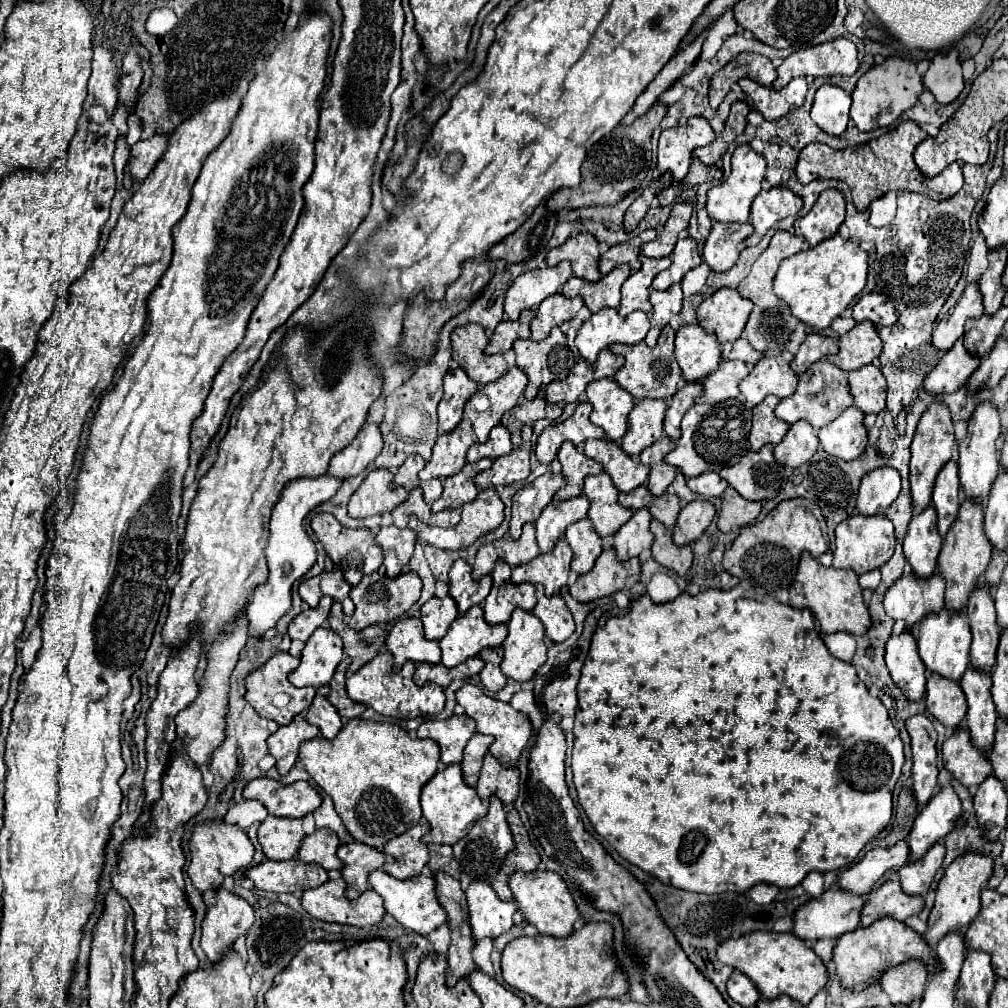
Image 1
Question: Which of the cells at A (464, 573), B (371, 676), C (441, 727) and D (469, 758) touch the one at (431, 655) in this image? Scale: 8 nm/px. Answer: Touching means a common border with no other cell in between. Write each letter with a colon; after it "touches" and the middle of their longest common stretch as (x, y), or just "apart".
A: apart
B: touches (392, 658)
C: apart
D: apart

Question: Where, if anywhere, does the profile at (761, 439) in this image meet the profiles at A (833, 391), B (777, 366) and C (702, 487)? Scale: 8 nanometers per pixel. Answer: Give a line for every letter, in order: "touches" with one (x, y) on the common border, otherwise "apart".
A: touches (779, 417)
B: touches (765, 397)
C: touches (749, 429)

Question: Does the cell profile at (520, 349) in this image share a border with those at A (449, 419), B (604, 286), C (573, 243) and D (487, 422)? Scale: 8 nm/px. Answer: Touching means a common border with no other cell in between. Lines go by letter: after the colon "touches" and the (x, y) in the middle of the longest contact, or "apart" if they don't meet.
A: apart
B: apart
C: apart
D: touches (524, 373)

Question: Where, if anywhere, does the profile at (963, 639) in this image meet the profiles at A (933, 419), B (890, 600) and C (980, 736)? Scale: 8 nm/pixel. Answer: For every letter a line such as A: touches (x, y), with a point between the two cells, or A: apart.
A: apart
B: touches (926, 616)
C: touches (964, 672)

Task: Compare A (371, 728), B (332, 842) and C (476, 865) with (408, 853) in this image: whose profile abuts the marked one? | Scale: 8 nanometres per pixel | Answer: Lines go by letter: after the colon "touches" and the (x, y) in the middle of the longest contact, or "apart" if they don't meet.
A: touches (400, 834)
B: apart
C: apart

